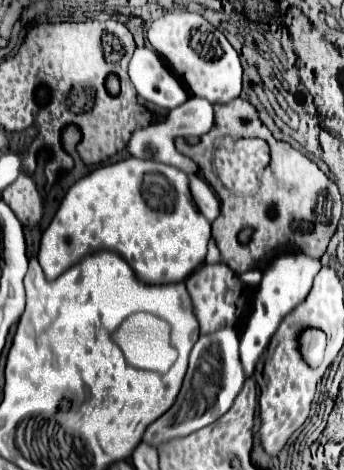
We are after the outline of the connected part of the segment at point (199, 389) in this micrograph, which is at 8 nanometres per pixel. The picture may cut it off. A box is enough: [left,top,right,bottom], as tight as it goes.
[142,327,244,447]

